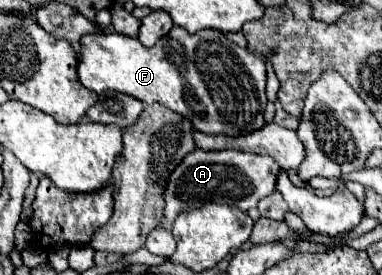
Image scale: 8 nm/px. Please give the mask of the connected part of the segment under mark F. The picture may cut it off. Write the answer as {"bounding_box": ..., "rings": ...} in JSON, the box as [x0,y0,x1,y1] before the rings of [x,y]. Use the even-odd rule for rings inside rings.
{"bounding_box":[76,27,266,135],"rings":[[[174,27],[168,37],[146,49],[138,39],[114,31],[84,35],[76,65],[78,79],[94,93],[106,89],[128,93],[144,103],[162,103],[188,117],[194,129],[212,135],[246,135],[264,125],[266,65],[248,49],[228,41],[222,31],[202,29],[198,35]],[[168,43],[168,59],[166,59]]]}

